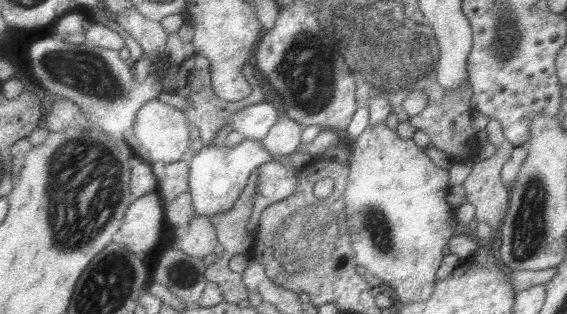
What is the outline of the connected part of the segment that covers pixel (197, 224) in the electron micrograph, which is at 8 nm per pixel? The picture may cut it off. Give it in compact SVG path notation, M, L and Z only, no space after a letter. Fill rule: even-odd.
M195 217L189 221L187 235L179 239L179 251L193 259L205 259L207 255L213 255L217 243L217 233L209 223L211 217Z

